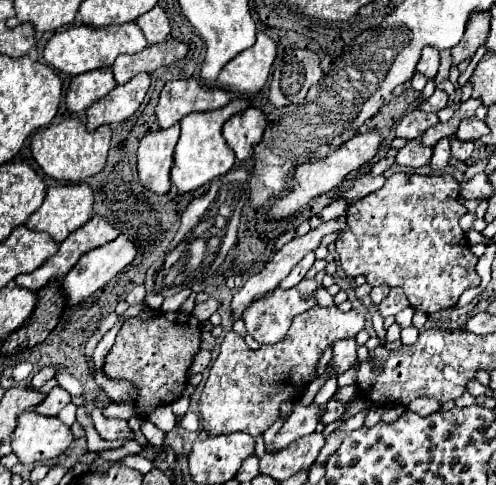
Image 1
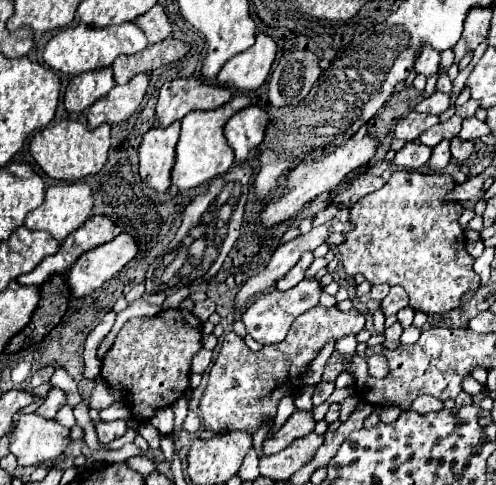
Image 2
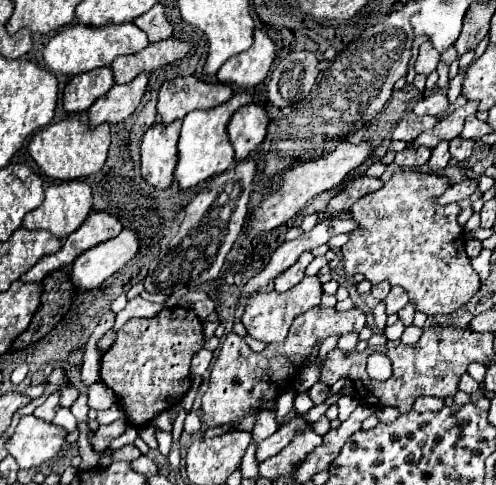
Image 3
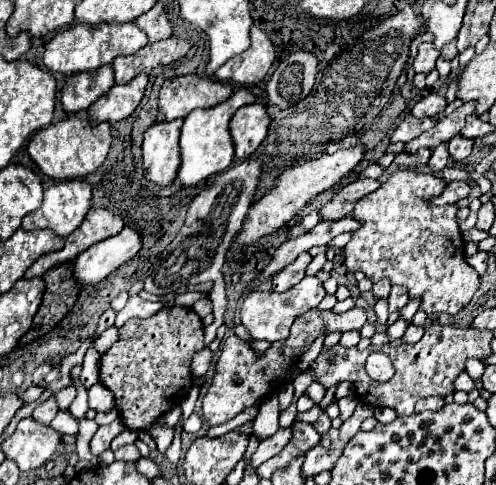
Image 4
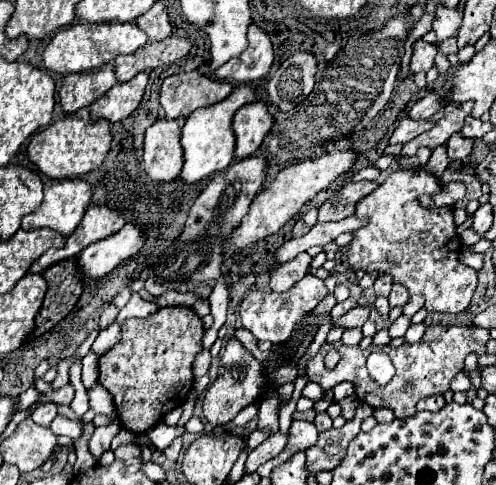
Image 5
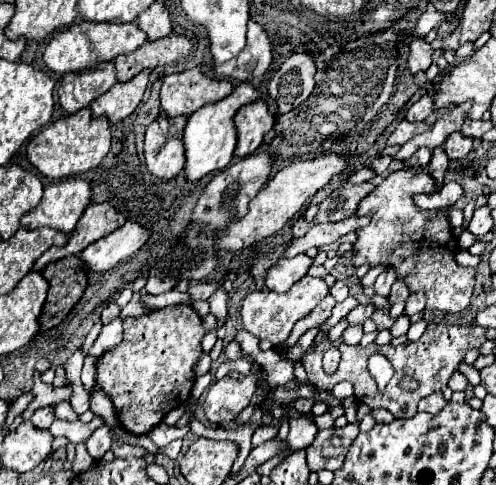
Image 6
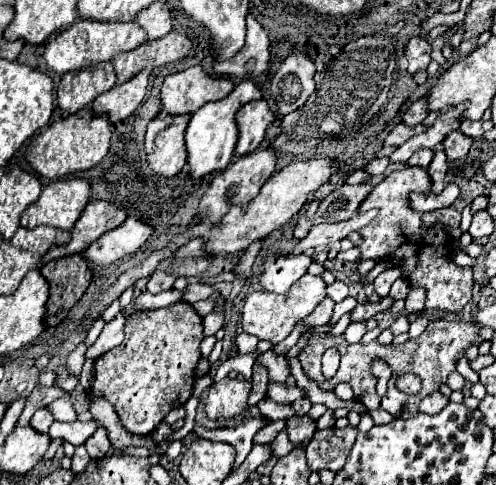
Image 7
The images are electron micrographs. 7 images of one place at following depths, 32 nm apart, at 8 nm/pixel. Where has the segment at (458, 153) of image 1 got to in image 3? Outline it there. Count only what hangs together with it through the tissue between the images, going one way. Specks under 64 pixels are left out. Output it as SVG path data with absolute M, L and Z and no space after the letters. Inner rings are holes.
M456 136L454 140L450 140L450 154L452 154L454 160L462 162L472 154L472 146L474 146L472 140L464 140L464 138Z

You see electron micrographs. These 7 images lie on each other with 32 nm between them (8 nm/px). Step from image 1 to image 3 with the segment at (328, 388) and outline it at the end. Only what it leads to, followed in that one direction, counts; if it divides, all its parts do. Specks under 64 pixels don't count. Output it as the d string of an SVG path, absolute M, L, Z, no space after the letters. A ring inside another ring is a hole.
M319 381L309 389L309 395L314 404L319 405L326 400L329 391L330 387Z

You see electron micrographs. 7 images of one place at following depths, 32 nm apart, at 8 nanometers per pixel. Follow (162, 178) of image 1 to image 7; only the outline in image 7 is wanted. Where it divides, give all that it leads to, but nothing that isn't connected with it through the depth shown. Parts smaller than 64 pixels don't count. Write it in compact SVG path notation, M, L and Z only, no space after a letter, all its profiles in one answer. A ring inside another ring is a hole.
M158 114L146 130L146 160L148 166L162 178L172 178L186 164L184 130L190 116Z

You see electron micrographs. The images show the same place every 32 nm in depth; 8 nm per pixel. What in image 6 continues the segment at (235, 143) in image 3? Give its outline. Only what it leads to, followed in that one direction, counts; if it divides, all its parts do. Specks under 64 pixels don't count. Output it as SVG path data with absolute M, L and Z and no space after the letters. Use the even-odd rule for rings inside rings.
M258 100L242 106L234 116L234 126L238 134L238 144L234 154L238 158L254 154L254 150L262 144L262 138L274 126L274 116L268 112L268 104Z

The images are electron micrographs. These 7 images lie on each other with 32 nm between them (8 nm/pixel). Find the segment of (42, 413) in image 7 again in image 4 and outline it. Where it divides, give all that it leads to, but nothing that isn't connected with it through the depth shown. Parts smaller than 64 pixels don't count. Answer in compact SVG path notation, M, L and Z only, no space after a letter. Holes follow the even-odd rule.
M50 396L46 402L42 402L36 410L34 410L34 418L40 422L40 424L50 424L54 420L58 412L58 404L56 404L56 396Z

